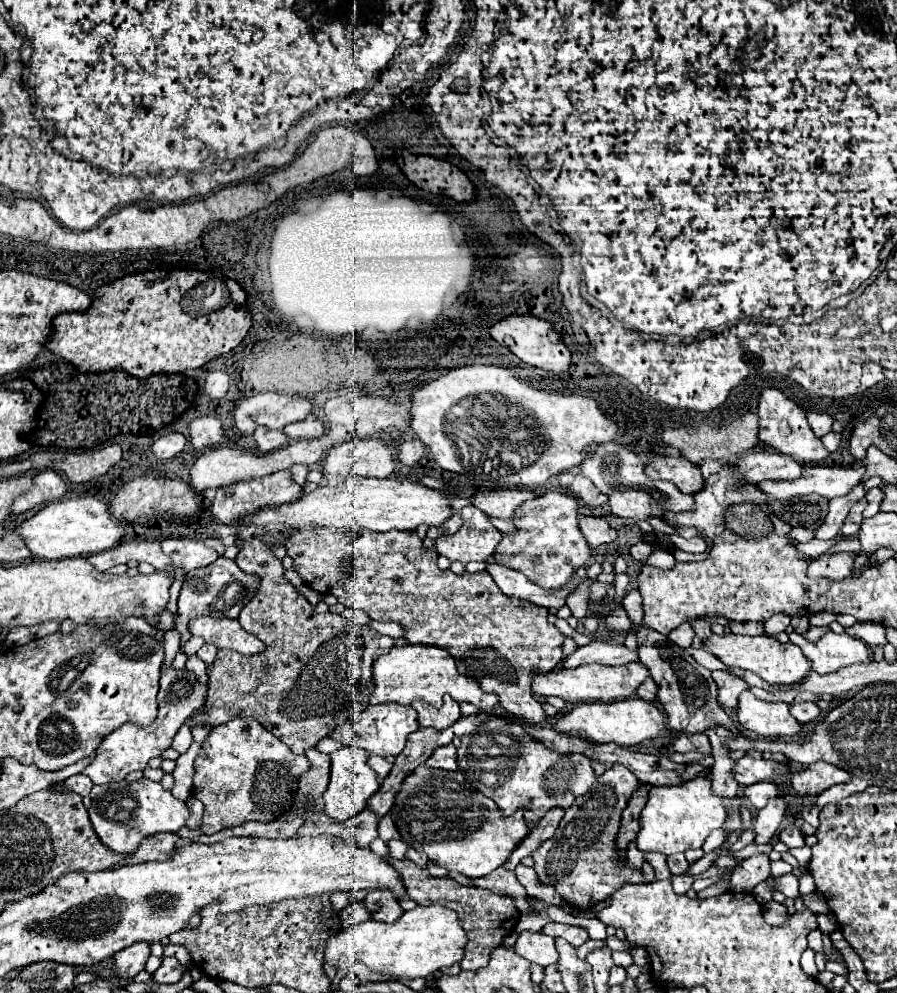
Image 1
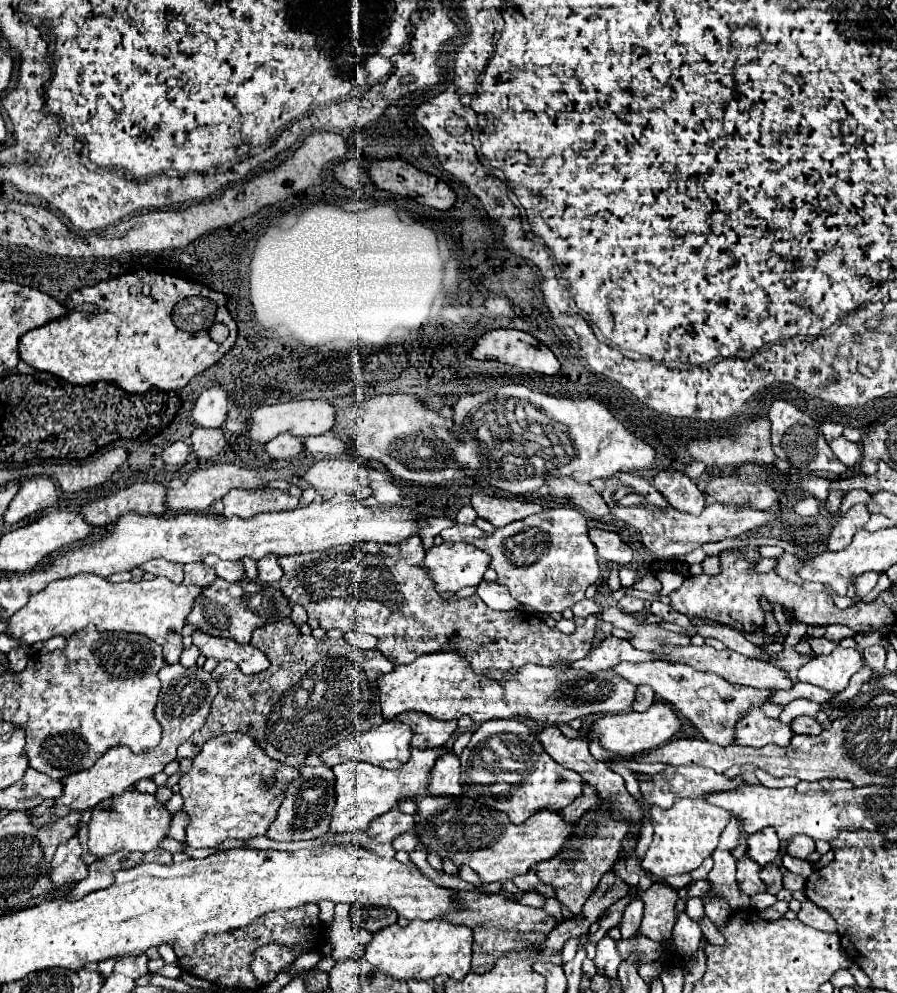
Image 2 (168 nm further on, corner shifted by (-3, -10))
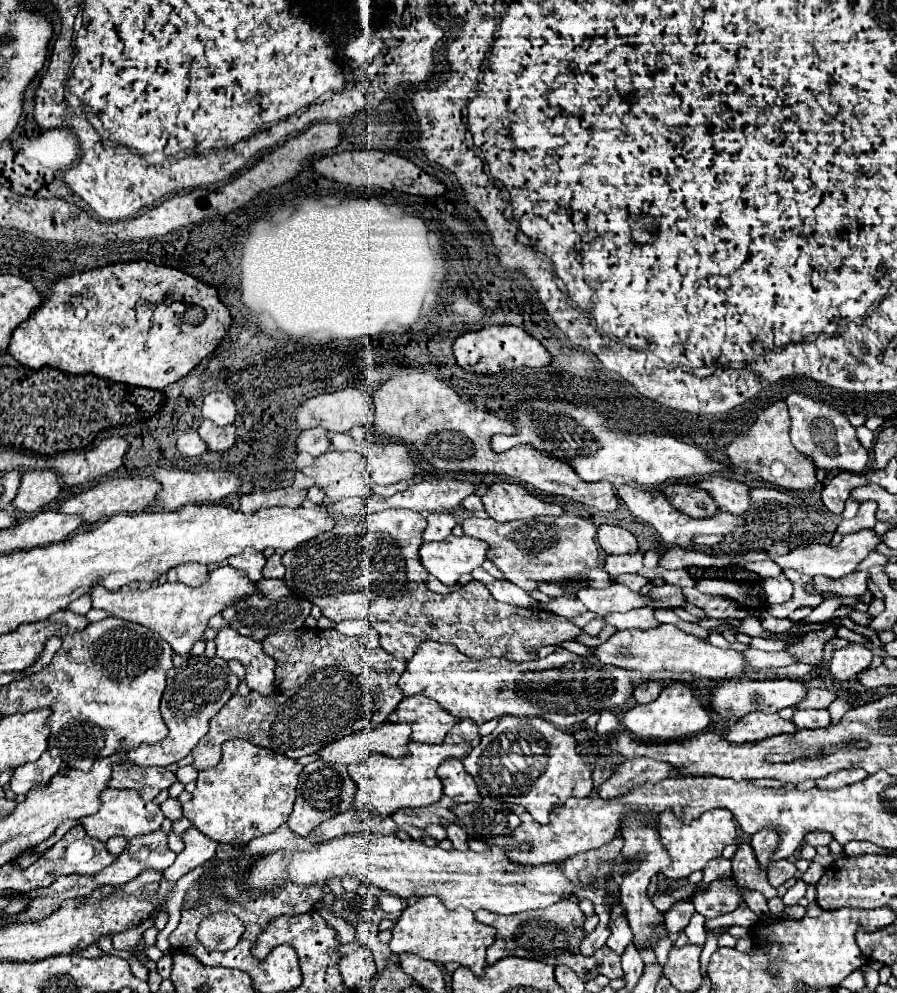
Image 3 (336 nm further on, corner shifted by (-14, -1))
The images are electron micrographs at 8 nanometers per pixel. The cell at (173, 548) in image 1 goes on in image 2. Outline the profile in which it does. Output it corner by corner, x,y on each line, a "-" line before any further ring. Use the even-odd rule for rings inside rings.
207,555
207,557
203,559
203,565
215,569
217,577
221,577
221,579
225,579
225,581
231,581
231,583
239,581
239,579
245,575
241,561
221,561
221,559
217,559
215,555

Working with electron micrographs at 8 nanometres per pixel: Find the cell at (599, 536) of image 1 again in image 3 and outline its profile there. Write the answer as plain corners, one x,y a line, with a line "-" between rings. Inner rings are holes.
602,524
598,528
598,542
606,554
628,554
638,550
636,536
618,526

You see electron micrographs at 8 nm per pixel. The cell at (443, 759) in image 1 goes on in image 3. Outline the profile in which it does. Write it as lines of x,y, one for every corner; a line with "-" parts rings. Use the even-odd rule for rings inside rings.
448,758
446,762
440,764
438,768
438,778
444,784
444,794
454,802
454,804
462,804
462,802
480,802
482,796
476,788
476,784
472,782
470,774
466,774
462,760
458,758

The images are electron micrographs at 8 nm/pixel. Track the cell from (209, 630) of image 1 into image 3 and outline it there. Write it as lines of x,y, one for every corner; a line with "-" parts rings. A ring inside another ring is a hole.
232,628
218,630
216,636
216,656
224,660
238,660
246,670
246,684
250,690
258,694
270,696
276,692
274,684
274,666
276,662
264,654
262,644
254,642
252,638
240,636

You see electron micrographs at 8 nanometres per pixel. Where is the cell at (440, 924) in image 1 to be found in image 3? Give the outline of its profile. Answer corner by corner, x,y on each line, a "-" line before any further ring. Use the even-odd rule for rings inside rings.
428,896
428,898
418,898
418,902
414,902
402,912
392,930
390,948
396,954
412,952
436,964
458,962
462,966
468,966
476,976
482,976
486,968
486,948
494,942
494,938
496,930
492,926
476,922
472,912
444,910
438,898

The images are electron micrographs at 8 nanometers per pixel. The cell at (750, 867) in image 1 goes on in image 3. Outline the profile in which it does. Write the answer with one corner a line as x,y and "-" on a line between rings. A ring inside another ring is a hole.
740,844
736,854
732,856
732,876
736,878
736,882
740,882
740,886
764,894
766,900
776,898
776,888
768,884
766,872
760,870
750,844

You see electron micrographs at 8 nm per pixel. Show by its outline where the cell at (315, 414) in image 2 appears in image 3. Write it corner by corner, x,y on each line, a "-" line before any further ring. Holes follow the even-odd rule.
344,388
344,390
332,392
332,394
320,394
320,396
314,396
306,402
302,402
294,410
294,418
302,430
322,426
324,430
330,430
330,432
348,432
354,426
366,426
368,422
372,422
374,402
372,402
372,396
366,394
364,390

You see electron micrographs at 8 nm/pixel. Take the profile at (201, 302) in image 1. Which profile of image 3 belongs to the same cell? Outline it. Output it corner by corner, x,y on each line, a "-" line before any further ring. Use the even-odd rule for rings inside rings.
118,262
60,278
48,288
40,308
12,334
8,354
26,368
52,366
70,374
94,374
136,388
162,390
184,378
202,358
212,354
230,328
230,312
218,300
216,288
196,278
152,262

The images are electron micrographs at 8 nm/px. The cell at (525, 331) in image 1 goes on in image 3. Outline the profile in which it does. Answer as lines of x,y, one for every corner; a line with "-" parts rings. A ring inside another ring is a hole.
488,326
476,332
466,332
454,340
454,358
460,368
472,374
498,374
502,370
518,370
522,366
540,368
550,364
550,354
544,346
516,326

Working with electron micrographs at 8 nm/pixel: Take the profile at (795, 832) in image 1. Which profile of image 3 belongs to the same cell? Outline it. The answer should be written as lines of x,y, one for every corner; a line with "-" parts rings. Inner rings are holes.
812,832
806,836
806,842
812,844
814,848
816,846
828,846
832,842
832,834
820,834
820,832

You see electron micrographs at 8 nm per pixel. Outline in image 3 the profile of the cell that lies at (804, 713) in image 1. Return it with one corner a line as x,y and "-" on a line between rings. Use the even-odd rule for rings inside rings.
796,710
792,716
792,722
798,730
826,728
826,726
830,726
830,714
828,714
828,710

